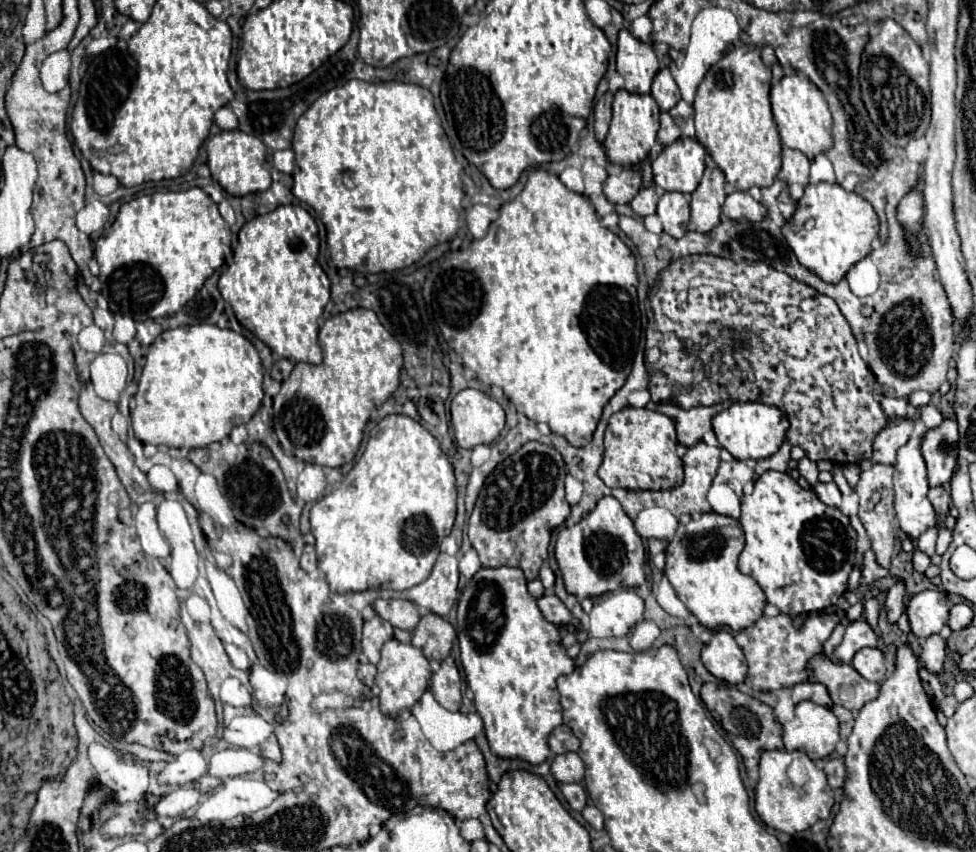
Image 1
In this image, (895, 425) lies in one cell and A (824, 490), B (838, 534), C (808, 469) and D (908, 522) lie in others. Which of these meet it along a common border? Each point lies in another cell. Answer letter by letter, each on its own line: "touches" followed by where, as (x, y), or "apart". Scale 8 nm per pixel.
A: apart
B: apart
C: apart
D: touches (899, 449)

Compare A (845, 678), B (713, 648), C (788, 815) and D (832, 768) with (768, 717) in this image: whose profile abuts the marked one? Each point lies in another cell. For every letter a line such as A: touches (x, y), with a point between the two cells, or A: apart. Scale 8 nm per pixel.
A: apart
B: touches (729, 684)
C: touches (759, 760)
D: apart

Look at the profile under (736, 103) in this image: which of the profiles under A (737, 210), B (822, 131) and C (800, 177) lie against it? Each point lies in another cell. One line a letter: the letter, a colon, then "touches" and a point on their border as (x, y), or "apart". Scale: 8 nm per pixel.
A: touches (740, 190)
B: touches (772, 115)
C: touches (781, 159)

